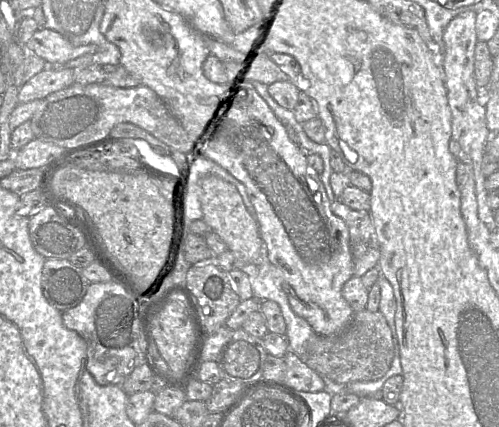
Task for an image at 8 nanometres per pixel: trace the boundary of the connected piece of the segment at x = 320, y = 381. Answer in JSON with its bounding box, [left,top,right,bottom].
[283,351,324,393]

